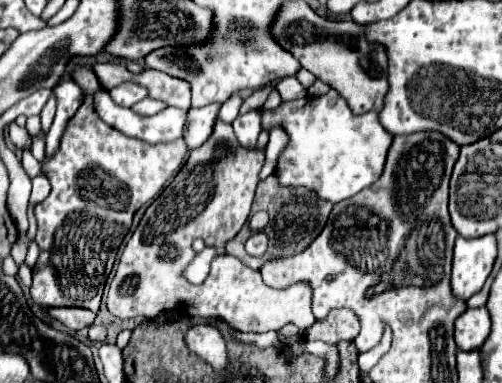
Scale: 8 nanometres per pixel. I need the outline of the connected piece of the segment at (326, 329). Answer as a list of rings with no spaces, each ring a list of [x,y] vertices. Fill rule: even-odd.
[[[328,316],[326,320],[316,320],[304,336],[310,340],[324,340],[324,342],[340,342],[358,336],[360,322],[358,316]]]

